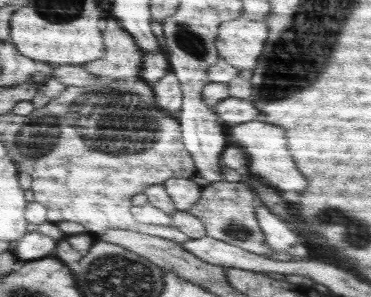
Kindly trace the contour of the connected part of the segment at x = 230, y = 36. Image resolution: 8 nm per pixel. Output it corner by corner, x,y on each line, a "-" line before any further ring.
235,19
226,21
219,27
217,51
219,55
237,69
253,69
267,41
267,23

